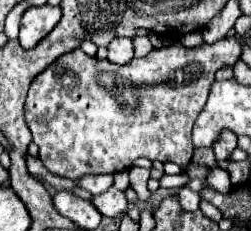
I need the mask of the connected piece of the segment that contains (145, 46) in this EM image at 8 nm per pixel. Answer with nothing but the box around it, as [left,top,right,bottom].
[133,36,153,58]

